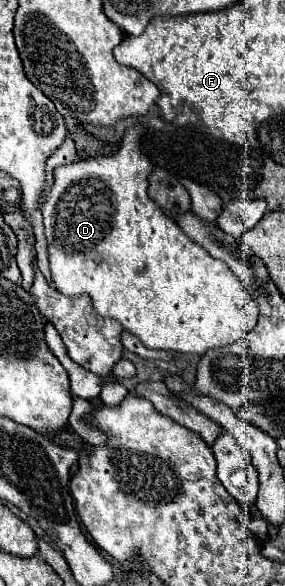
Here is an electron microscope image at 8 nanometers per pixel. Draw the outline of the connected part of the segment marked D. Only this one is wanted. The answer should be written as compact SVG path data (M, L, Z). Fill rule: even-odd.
M141 126L129 128L123 136L123 146L113 156L91 156L53 170L53 184L41 204L51 280L65 296L91 296L95 312L117 320L147 348L205 354L209 348L241 340L255 328L257 302L223 262L211 258L203 246L187 238L175 218L147 196L147 176L153 164L139 144L143 132Z

